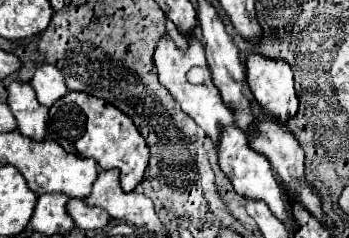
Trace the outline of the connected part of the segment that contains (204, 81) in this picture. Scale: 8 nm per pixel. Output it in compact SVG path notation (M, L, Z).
M192 35L188 39L188 51L180 51L172 39L164 37L158 45L158 49L154 51L154 63L158 67L160 83L172 93L172 97L178 101L182 111L188 113L210 135L214 145L218 145L222 129L234 123L234 115L230 113L230 109L226 109L216 85L212 83L212 75L210 75L210 69L208 69L206 57L204 57L204 49L202 49L202 43L198 41L198 37Z

